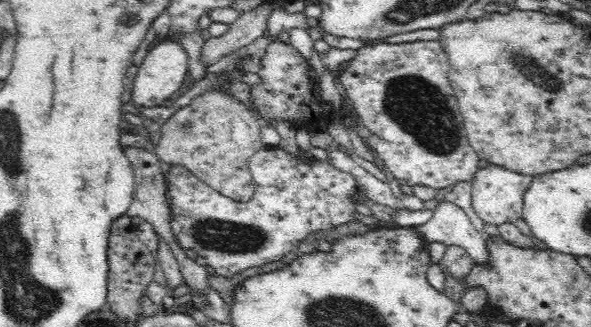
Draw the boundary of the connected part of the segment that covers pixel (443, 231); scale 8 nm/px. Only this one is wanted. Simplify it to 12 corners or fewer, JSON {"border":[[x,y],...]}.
{"border":[[446,200],[416,229],[430,243],[462,247],[487,264],[486,237]]}

